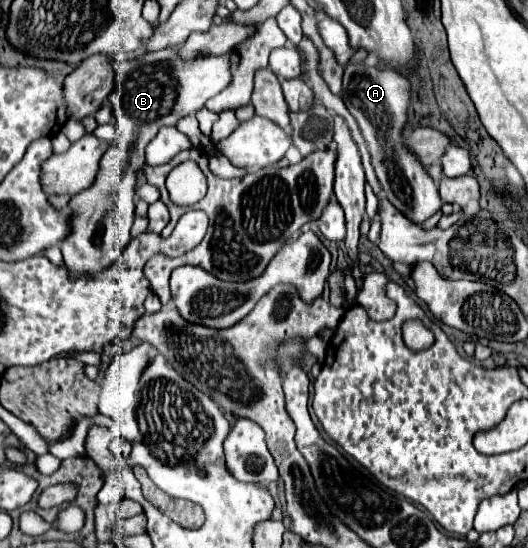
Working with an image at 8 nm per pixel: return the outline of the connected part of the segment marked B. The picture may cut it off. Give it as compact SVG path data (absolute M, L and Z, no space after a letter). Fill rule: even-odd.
M165 48L133 60L115 62L113 68L115 90L109 100L113 104L113 124L119 140L111 144L101 158L101 170L95 184L75 194L69 202L73 232L61 242L61 252L71 278L93 276L113 266L131 240L129 230L135 218L135 172L145 164L145 146L155 138L159 128L175 126L179 118L195 114L211 96L219 94L231 82L229 54L181 60L173 48ZM115 200L121 200L121 208L115 206Z

